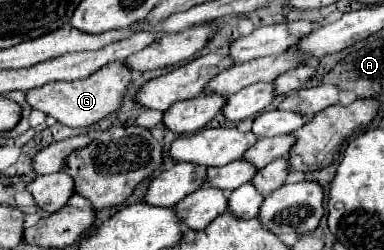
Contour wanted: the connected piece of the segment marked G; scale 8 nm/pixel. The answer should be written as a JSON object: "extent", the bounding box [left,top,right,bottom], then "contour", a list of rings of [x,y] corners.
{"extent":[25,62,131,128],"contour":[[[113,62],[81,80],[53,82],[53,84],[45,84],[41,88],[33,88],[27,92],[25,100],[31,108],[45,112],[47,116],[55,118],[57,122],[61,122],[65,126],[85,128],[85,126],[99,122],[101,118],[113,114],[119,108],[129,82],[131,82],[131,72],[121,62]]]}

